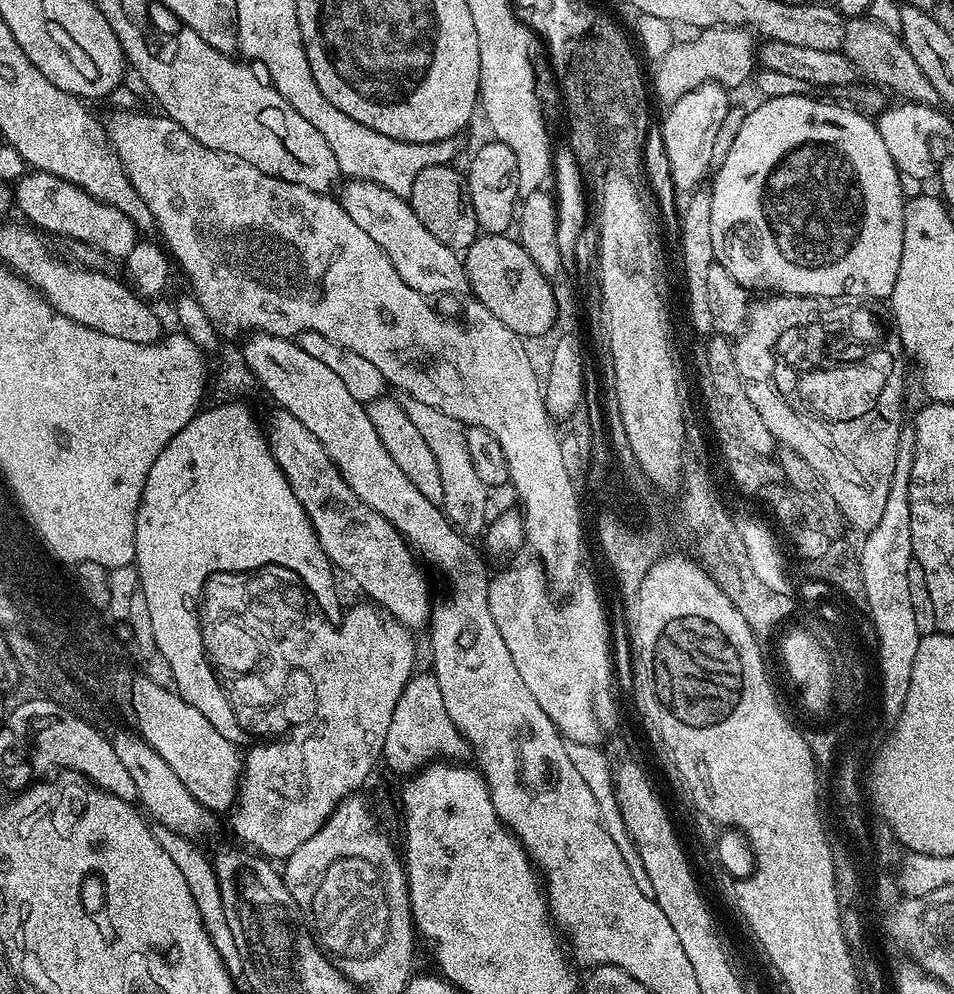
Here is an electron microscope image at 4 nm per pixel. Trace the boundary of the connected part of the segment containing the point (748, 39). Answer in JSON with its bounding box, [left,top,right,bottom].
[650,28,758,106]

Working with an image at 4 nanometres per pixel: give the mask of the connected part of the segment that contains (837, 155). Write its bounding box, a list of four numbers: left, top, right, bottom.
[710,96,906,301]

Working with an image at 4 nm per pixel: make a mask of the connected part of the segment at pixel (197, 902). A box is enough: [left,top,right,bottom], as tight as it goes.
[152,824,242,978]

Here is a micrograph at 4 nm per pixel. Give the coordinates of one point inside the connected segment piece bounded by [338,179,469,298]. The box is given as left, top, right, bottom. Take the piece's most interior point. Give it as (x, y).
(422, 262)

